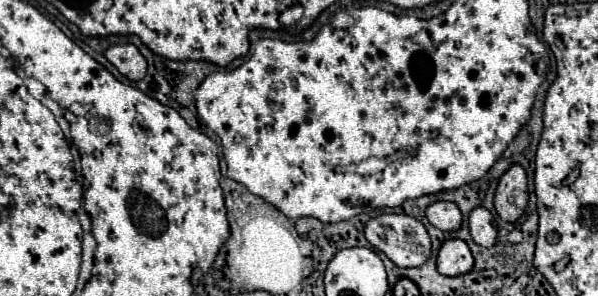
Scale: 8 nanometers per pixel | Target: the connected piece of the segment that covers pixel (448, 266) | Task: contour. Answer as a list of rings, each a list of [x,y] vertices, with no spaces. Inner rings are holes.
[[[447,239],[439,251],[437,269],[447,277],[469,273],[473,269],[473,255],[467,243],[461,239]]]

